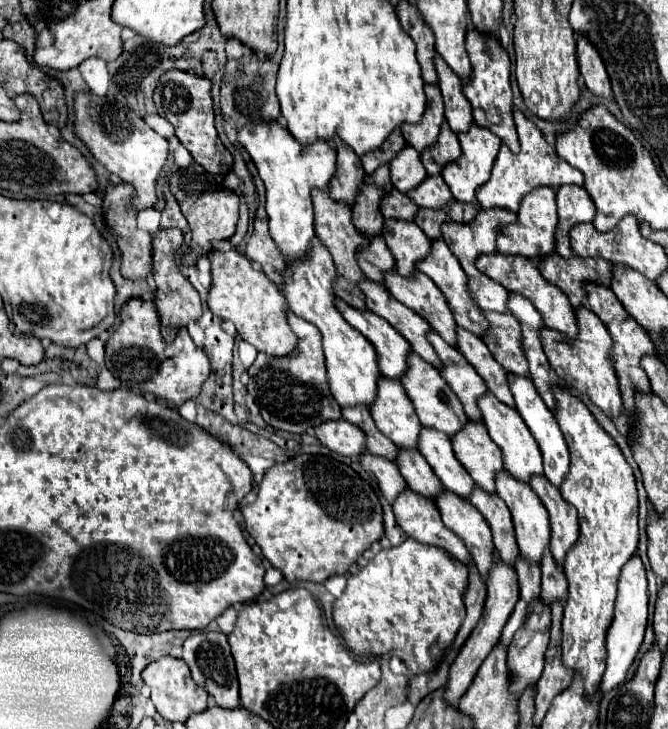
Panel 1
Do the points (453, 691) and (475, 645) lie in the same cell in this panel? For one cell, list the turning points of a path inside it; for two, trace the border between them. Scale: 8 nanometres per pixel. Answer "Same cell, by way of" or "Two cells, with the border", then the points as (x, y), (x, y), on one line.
Same cell, by way of (467, 669)

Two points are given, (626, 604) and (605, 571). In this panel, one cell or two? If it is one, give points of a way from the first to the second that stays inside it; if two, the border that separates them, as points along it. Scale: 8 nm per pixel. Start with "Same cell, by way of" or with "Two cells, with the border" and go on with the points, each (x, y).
Two cells, with the border (602, 680), (607, 658), (606, 634), (613, 618), (619, 577), (623, 567), (636, 554)

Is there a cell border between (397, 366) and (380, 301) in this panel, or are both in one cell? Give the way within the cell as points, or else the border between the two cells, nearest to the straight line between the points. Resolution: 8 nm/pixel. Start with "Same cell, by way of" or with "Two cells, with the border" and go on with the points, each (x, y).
Two cells, with the border (366, 310), (372, 311), (375, 315), (388, 321), (411, 344), (412, 352)

